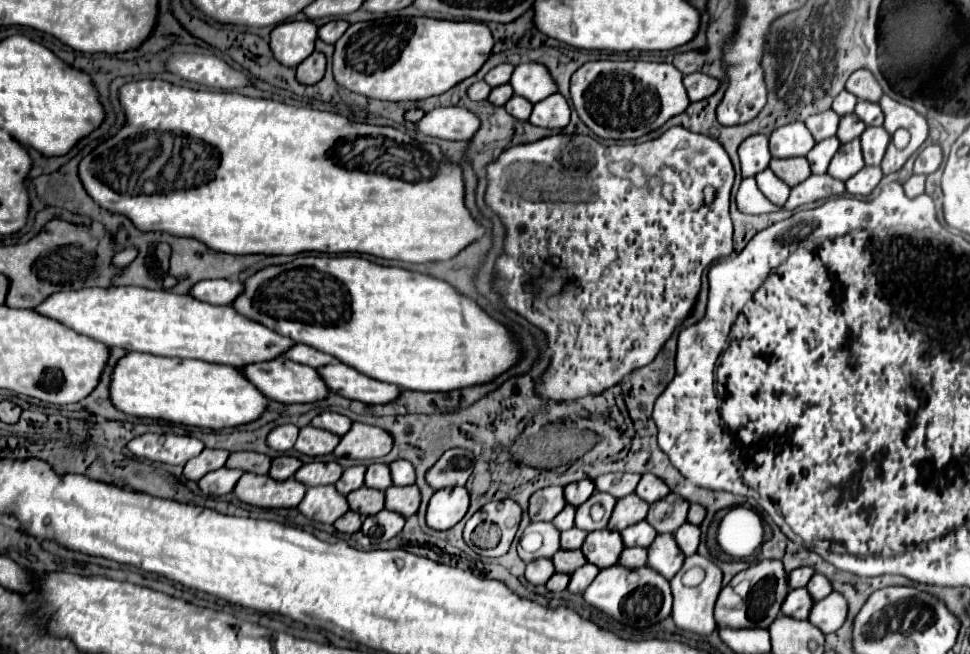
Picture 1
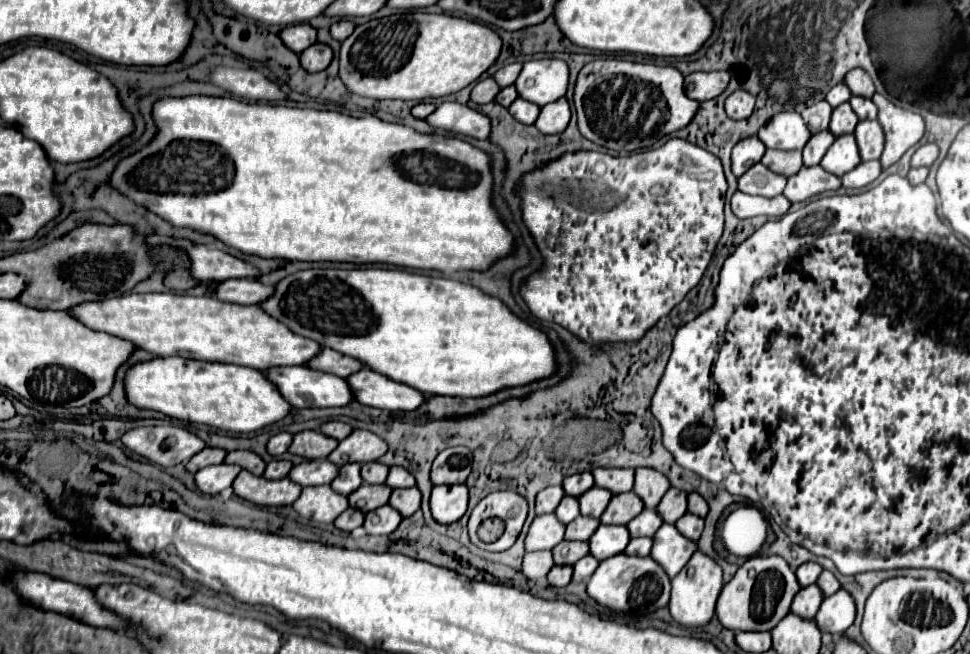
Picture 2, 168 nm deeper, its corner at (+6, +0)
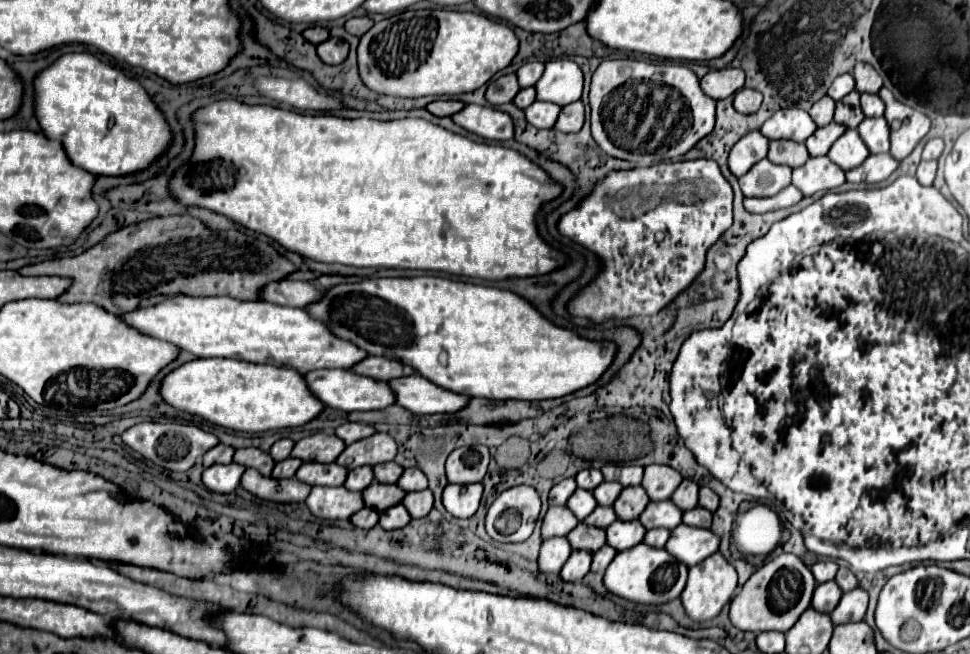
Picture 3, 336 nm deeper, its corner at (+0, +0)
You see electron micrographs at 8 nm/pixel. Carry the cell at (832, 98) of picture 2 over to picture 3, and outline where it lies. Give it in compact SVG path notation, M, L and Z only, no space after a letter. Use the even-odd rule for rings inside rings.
M841 74L841 76L837 76L835 80L833 80L833 84L831 84L831 88L829 88L829 96L833 98L833 100L841 100L843 96L847 96L851 90L855 90L855 80L853 80L853 76L851 74Z

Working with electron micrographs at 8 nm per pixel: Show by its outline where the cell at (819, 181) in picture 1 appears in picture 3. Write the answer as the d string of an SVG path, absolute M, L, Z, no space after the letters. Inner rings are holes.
M827 156L809 158L803 166L793 168L793 184L811 196L821 190L833 190L845 182L845 172Z

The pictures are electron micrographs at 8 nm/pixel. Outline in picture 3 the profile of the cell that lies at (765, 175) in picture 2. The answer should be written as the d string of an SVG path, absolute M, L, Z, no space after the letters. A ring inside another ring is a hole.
M759 160L745 176L739 178L739 186L745 196L773 196L781 188L791 184L791 168Z

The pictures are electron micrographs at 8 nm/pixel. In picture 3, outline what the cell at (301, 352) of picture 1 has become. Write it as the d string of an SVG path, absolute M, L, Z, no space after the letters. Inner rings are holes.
M367 356L363 362L359 362L353 372L361 376L369 376L373 380L393 380L399 376L411 376L415 370L407 364L399 364L399 360L389 360L383 356Z

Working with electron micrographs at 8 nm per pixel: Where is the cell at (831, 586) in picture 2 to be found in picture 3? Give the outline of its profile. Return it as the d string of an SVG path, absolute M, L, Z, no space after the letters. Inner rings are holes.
M841 566L841 568L839 568L835 580L837 580L837 584L841 586L843 592L849 592L849 590L857 588L857 578L855 578L855 574L853 574L847 566Z

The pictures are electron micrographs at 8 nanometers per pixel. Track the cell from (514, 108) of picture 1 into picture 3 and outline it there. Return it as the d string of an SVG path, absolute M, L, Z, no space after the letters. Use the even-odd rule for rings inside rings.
M535 100L535 102L525 110L525 116L527 116L527 122L533 124L535 128L553 128L559 112L561 112L561 106L559 106L559 104Z

